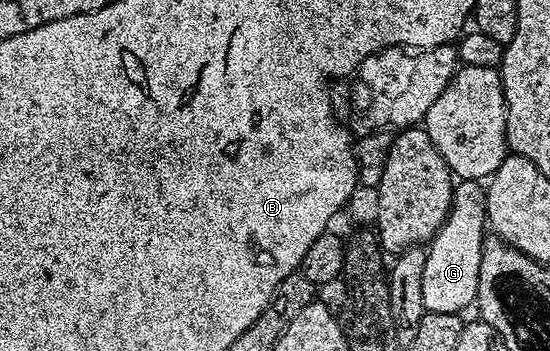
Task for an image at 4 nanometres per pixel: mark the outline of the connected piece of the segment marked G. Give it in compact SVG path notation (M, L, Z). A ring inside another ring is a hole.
M458 180L443 227L428 242L423 267L423 303L430 313L461 313L477 300L479 259L487 236L486 186L480 181Z

